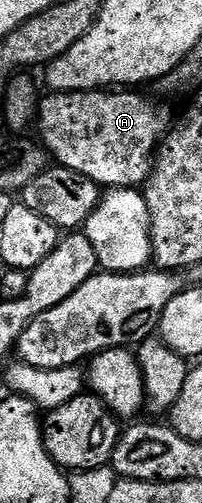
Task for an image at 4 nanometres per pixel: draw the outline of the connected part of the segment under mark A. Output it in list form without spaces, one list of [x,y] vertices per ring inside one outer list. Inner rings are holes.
[[[94,91],[92,93],[55,93],[42,96],[37,106],[39,140],[45,146],[50,158],[60,168],[70,169],[79,175],[87,175],[94,183],[110,189],[132,189],[144,186],[153,171],[157,146],[163,135],[171,128],[171,120],[160,113],[141,91]]]

